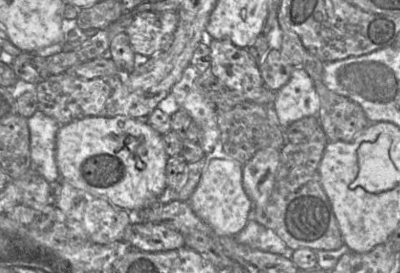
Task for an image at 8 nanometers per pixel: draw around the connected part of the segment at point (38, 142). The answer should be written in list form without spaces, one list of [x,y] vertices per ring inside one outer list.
[[[40,110],[27,119],[27,124],[32,169],[52,186],[60,179],[55,158],[56,136],[60,125]]]

